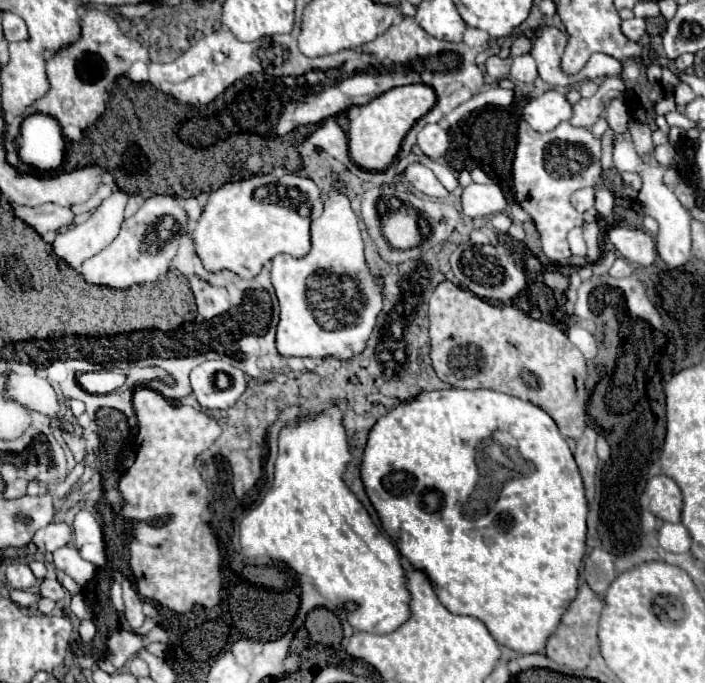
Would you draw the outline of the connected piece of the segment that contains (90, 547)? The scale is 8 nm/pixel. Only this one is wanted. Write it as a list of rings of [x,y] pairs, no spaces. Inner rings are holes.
[[[81,509],[73,523],[75,533],[75,549],[81,553],[81,557],[93,565],[105,565],[105,547],[103,547],[103,535],[101,525],[97,523],[95,515]]]

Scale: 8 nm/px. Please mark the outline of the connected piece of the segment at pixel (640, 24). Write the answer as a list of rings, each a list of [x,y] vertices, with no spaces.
[[[629,19],[621,23],[621,31],[629,41],[641,41],[645,37],[645,19]]]

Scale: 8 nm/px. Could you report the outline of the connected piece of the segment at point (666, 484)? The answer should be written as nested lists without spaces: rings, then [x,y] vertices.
[[[667,475],[651,477],[645,493],[649,497],[649,511],[653,511],[655,517],[669,523],[681,521],[683,495],[673,479],[669,479]]]

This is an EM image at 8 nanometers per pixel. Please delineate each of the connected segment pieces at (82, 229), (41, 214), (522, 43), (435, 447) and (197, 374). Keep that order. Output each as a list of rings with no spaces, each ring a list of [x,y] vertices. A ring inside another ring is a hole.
[[[115,191],[113,195],[109,195],[109,197],[91,213],[91,217],[89,217],[85,223],[73,225],[73,227],[69,227],[67,231],[63,231],[63,233],[59,233],[59,235],[55,237],[55,241],[51,243],[53,253],[55,253],[59,259],[63,259],[71,269],[79,269],[85,259],[93,257],[93,255],[99,253],[101,249],[105,249],[105,247],[117,237],[119,227],[121,227],[121,223],[123,223],[123,209],[125,209],[125,205],[127,205],[127,199],[129,199],[129,195],[123,193],[123,191]]]
[[[9,203],[9,205],[13,209],[13,215],[17,219],[25,221],[25,225],[29,225],[39,235],[43,235],[47,231],[57,231],[59,227],[67,227],[73,221],[71,209],[59,207],[57,203],[45,203],[39,207],[13,205],[13,203]]]
[[[520,36],[510,48],[510,56],[515,57],[525,55],[525,53],[529,53],[531,51],[531,48],[531,40],[526,36]]]
[[[441,389],[441,391],[423,391],[411,401],[403,401],[393,407],[387,415],[383,415],[369,431],[367,445],[363,449],[361,461],[361,481],[365,493],[375,507],[383,529],[387,535],[397,543],[399,553],[419,571],[423,571],[439,601],[455,615],[471,615],[483,621],[499,645],[505,645],[517,653],[539,653],[545,649],[547,637],[557,629],[561,615],[571,605],[577,595],[577,581],[579,581],[579,565],[585,555],[585,521],[587,521],[587,501],[585,489],[575,465],[575,459],[569,451],[565,437],[559,433],[555,421],[537,405],[529,401],[521,401],[517,397],[491,391],[491,389]]]
[[[205,361],[191,371],[191,387],[199,405],[205,409],[227,409],[231,407],[245,391],[247,381],[243,371],[223,361]],[[225,373],[229,377],[227,389],[217,389],[215,377]]]

